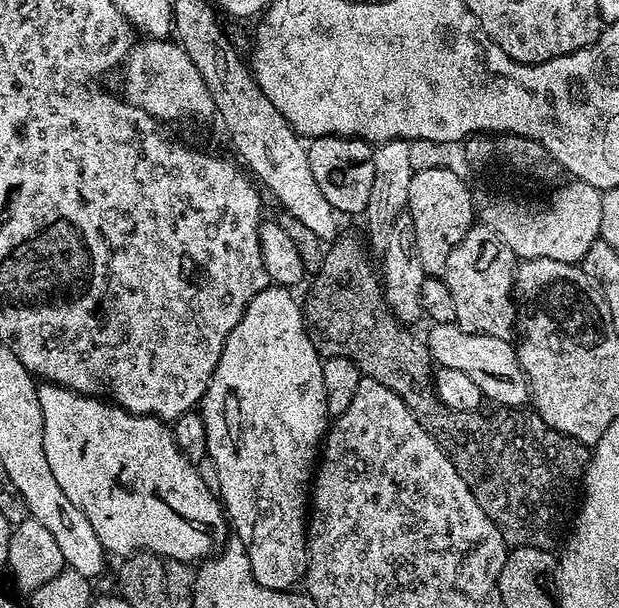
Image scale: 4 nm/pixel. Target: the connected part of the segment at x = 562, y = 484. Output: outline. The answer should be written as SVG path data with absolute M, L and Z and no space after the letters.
M342 233L326 247L324 261L320 265L318 272L313 276L314 284L311 285L310 292L307 293L306 299L303 298L301 300L302 316L306 322L306 332L312 341L312 345L323 359L331 359L332 357L348 357L348 361L352 361L356 366L358 366L362 376L368 379L380 381L380 385L392 389L392 393L396 393L404 401L404 405L408 405L408 409L414 414L416 421L420 421L420 425L423 429L425 429L426 432L431 435L437 443L439 443L442 447L442 451L452 461L456 473L460 473L460 477L464 477L464 481L468 485L468 489L472 489L472 497L476 497L480 509L484 509L484 513L488 513L488 517L494 522L496 529L500 529L500 537L505 541L507 548L531 547L532 549L554 551L555 548L559 546L560 540L563 538L564 532L567 530L568 524L571 522L572 512L575 510L576 500L580 495L580 484L585 476L586 465L588 462L587 448L583 446L583 444L575 443L573 439L570 439L566 435L561 435L561 433L556 429L549 427L549 425L536 413L525 415L527 412L522 409L502 409L497 412L499 415L482 416L483 412L481 410L453 411L444 406L435 391L430 350L427 349L425 342L423 342L421 338L413 339L413 337L406 332L409 330L407 330L403 324L399 323L396 316L394 316L394 314L388 309L386 299L382 295L382 284L379 276L376 274L375 268L374 271L370 268L370 259L366 256L366 251L368 252L367 244L363 242L363 240L362 243L356 236Z

